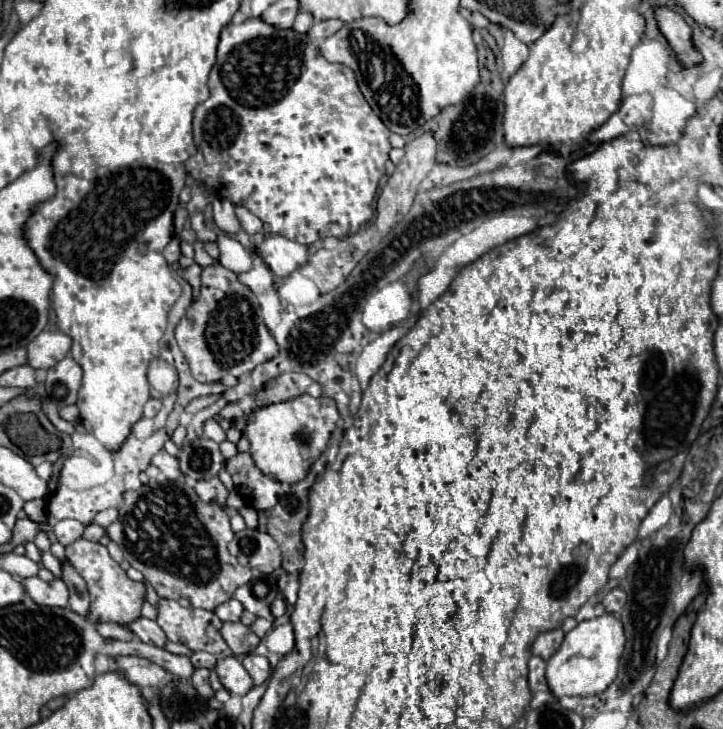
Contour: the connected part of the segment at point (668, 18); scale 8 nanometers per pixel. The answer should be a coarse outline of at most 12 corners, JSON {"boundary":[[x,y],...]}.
{"boundary":[[657,8],[659,30],[683,66],[701,62],[691,26],[673,10]]}

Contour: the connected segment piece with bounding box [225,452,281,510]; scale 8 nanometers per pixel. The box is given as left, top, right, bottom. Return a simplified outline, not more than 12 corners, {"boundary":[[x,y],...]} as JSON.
{"boundary":[[251,454],[227,460],[235,490],[255,510],[273,508],[281,484],[265,476]]}

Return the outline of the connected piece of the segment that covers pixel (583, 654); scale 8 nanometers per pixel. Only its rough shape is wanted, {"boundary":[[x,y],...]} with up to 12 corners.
{"boundary":[[615,614],[579,622],[547,660],[557,698],[593,696],[617,676]]}

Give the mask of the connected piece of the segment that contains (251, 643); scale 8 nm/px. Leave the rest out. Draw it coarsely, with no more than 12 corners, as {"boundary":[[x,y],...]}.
{"boundary":[[241,622],[221,628],[237,656],[251,654],[261,640]]}

